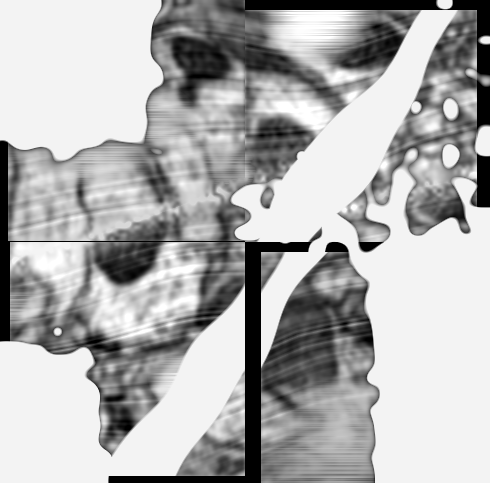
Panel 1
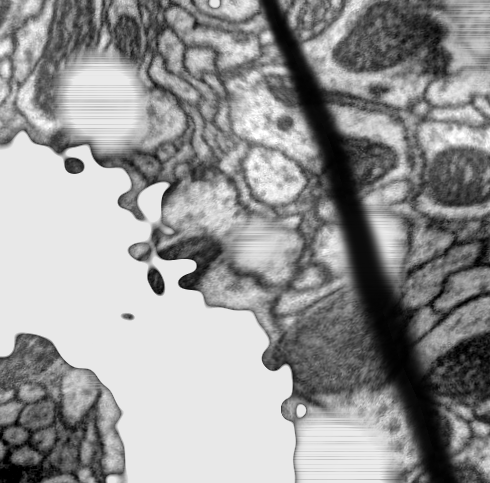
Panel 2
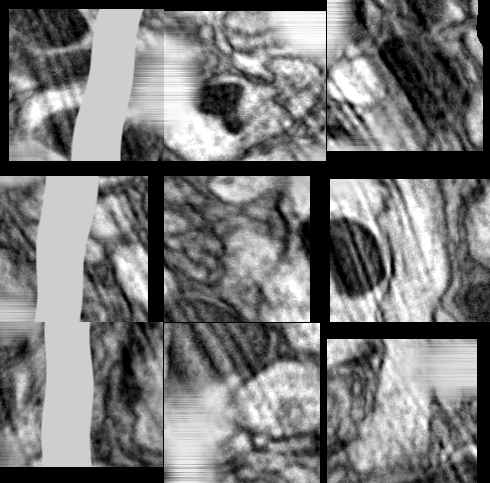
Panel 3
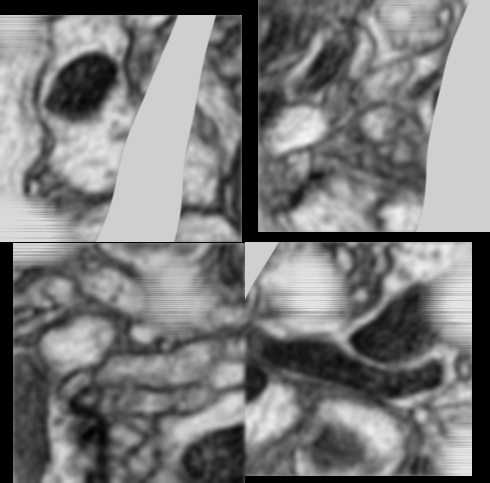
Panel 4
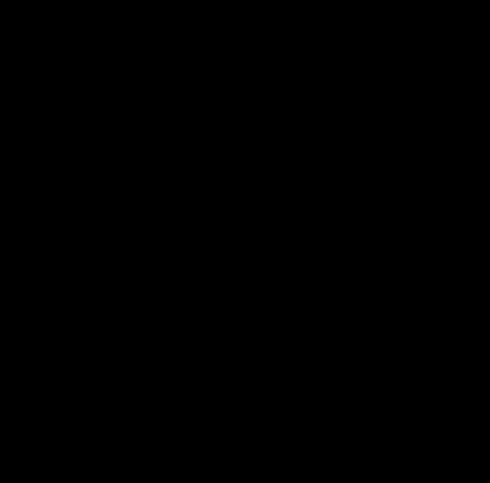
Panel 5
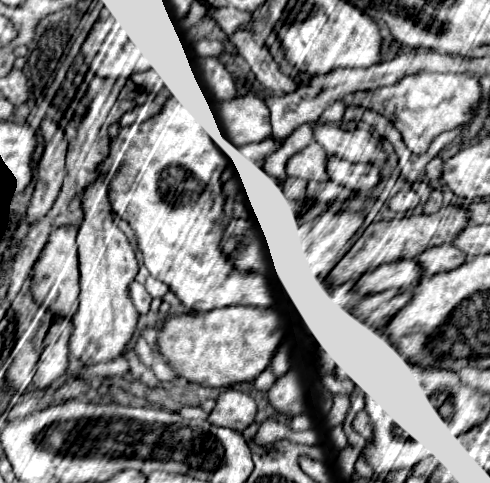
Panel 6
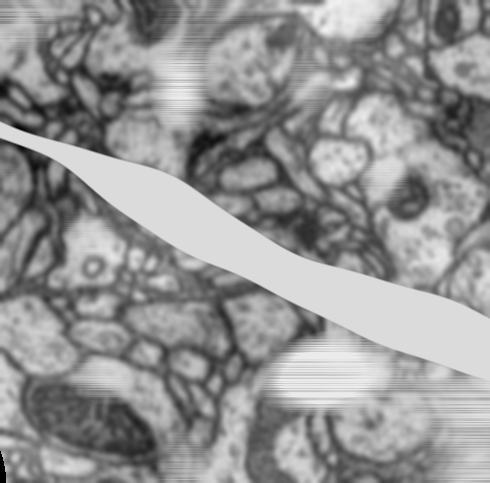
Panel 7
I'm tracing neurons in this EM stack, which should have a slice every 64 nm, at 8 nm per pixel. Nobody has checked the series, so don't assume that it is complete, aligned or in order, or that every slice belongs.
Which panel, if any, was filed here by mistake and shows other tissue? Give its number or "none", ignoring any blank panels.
none

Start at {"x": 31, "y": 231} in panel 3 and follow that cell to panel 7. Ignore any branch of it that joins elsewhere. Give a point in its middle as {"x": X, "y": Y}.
{"x": 166, "y": 283}

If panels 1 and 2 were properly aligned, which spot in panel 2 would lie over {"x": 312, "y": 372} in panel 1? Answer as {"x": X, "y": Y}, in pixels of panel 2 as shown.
{"x": 372, "y": 367}

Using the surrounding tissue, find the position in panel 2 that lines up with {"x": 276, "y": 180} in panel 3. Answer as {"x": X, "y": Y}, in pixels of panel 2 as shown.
{"x": 250, "y": 191}

